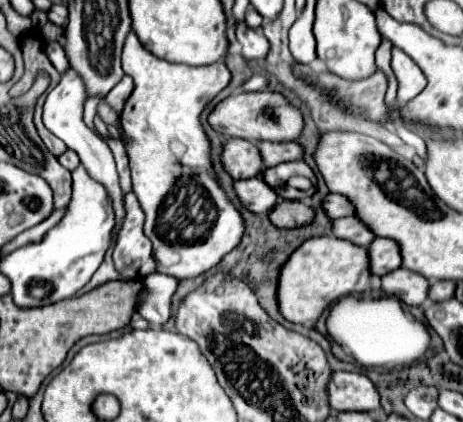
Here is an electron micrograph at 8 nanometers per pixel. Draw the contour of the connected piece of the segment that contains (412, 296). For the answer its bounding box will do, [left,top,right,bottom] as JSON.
[382,267,428,307]

